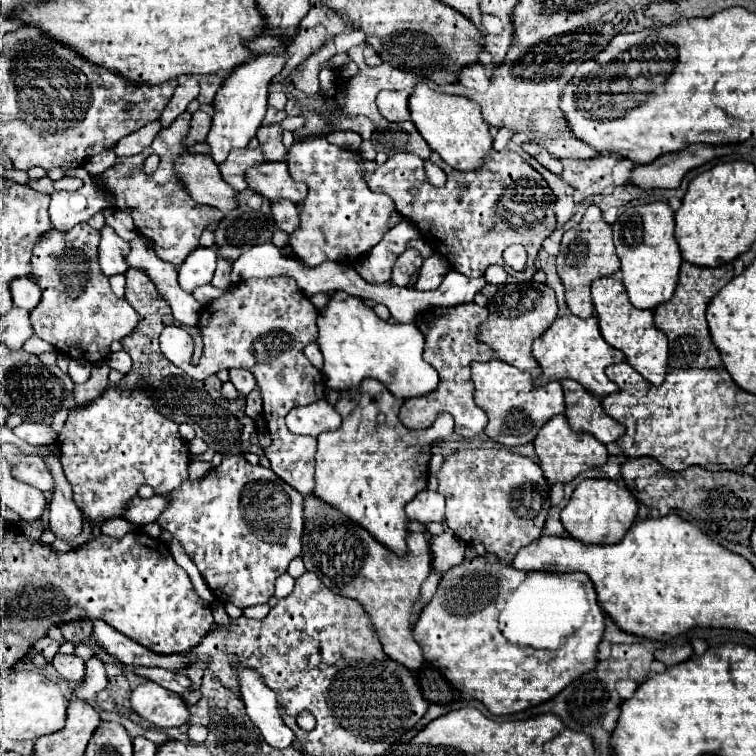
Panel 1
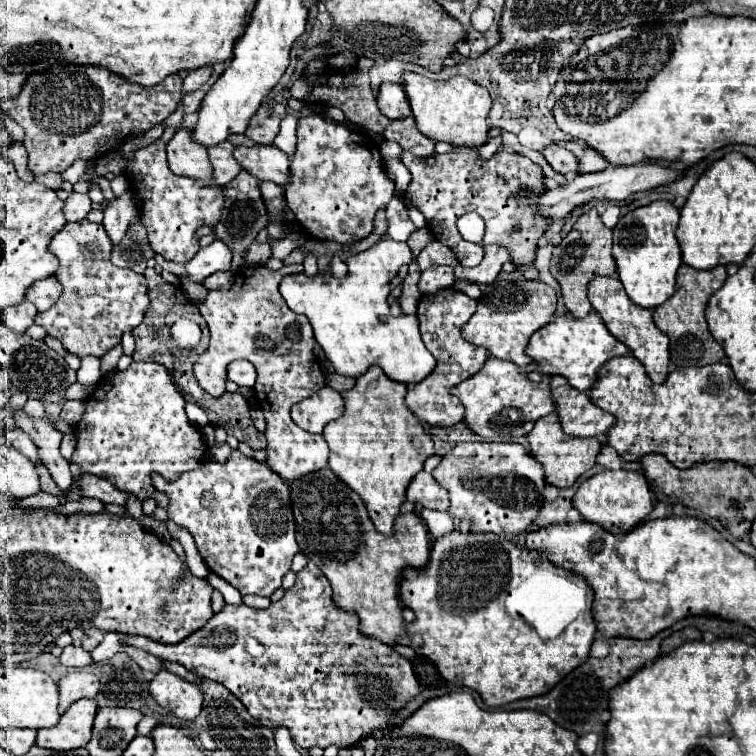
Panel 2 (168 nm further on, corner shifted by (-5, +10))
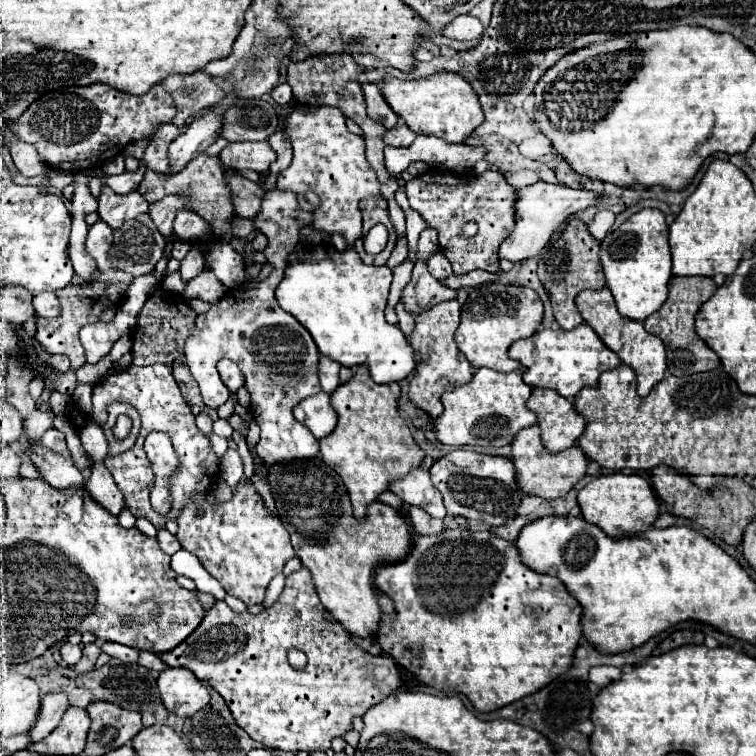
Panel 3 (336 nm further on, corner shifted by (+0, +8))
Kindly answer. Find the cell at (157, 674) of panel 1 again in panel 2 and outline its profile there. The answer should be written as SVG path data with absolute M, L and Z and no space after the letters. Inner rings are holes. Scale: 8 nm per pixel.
M126 645L126 653L128 653L128 655L132 657L132 661L136 661L136 663L140 665L140 669L144 669L144 671L154 671L154 673L158 673L158 671L164 669L164 661L162 661L162 659L158 659L158 657L150 655L150 653L142 651L142 649L132 649L132 647Z

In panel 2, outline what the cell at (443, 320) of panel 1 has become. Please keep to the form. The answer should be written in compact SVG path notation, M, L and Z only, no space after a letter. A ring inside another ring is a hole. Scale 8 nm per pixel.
M452 287L442 289L434 295L422 295L422 299L420 299L416 315L420 321L422 341L424 341L426 349L438 361L436 369L424 381L408 387L408 393L406 393L406 405L420 421L426 421L436 427L452 427L464 419L462 403L458 401L458 397L454 397L450 393L450 389L454 385L458 385L460 381L468 379L470 375L474 375L488 359L486 349L478 347L478 345L470 345L462 337L462 325L474 315L476 307L478 307L476 299L468 297L462 291L456 291Z

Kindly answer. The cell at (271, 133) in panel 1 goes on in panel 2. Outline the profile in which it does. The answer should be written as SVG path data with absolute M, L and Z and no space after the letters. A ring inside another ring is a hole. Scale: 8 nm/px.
M266 99L258 113L252 117L250 129L246 131L246 135L256 141L258 145L272 145L274 137L278 135L278 127L280 121L286 117L286 105L274 99Z

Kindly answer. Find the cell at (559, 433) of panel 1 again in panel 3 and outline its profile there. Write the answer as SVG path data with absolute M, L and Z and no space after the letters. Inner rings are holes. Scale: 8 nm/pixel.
M531 425L531 427L519 431L519 435L515 435L515 439L511 441L511 457L509 459L515 465L515 479L517 479L517 487L521 487L521 493L537 495L547 501L569 493L573 489L573 485L585 475L585 469L589 463L579 447L569 447L555 455L547 453L541 443L537 425Z

